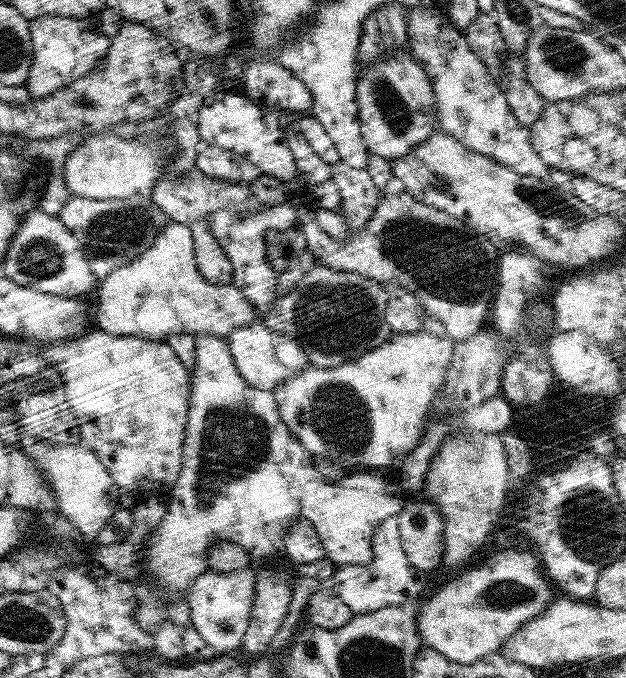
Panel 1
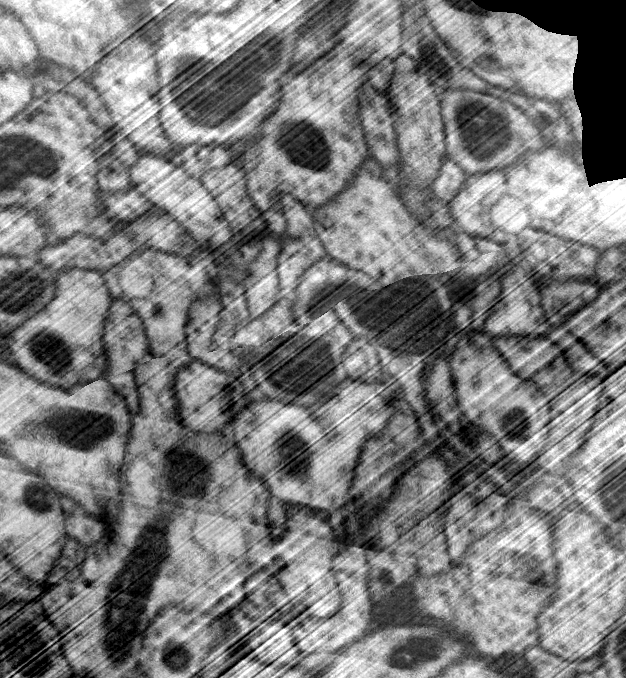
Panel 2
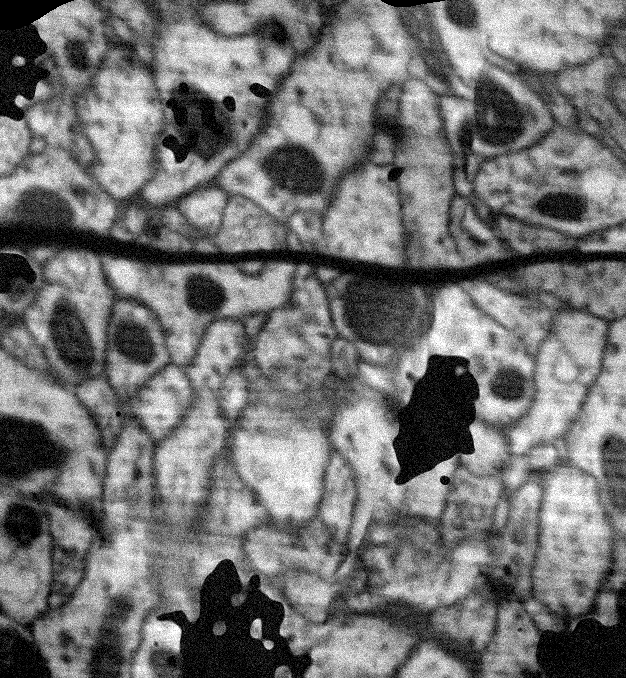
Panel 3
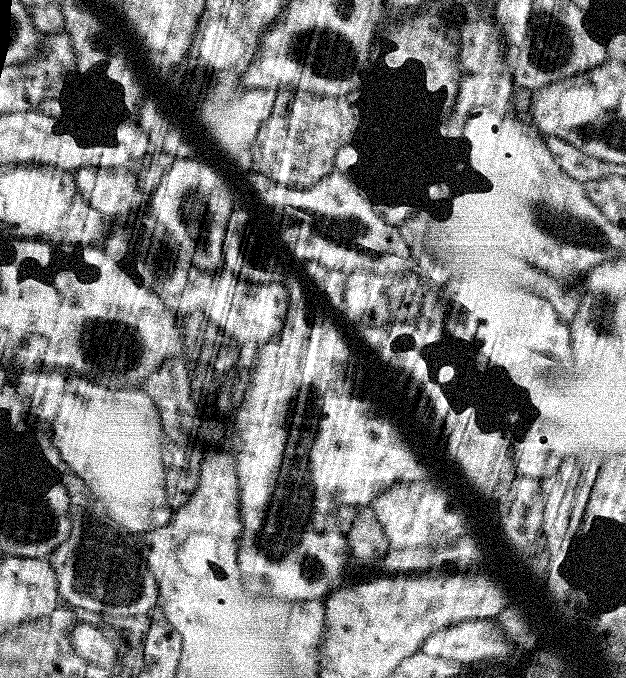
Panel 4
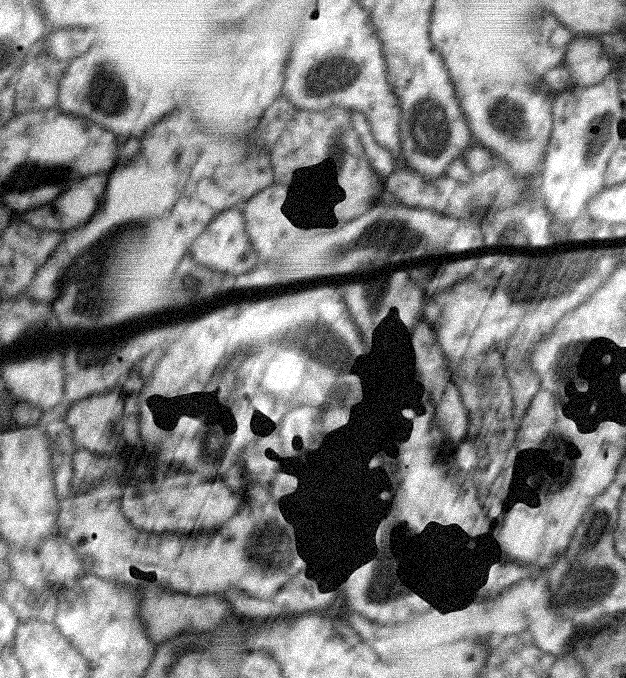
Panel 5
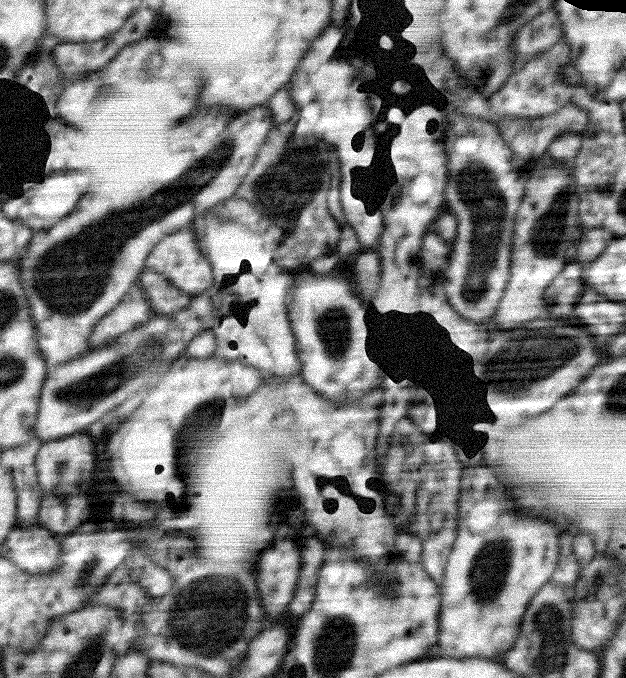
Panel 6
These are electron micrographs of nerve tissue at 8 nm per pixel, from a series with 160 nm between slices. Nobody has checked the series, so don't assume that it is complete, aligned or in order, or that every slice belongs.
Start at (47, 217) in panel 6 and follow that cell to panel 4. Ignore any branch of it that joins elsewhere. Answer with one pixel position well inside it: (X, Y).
(585, 169)

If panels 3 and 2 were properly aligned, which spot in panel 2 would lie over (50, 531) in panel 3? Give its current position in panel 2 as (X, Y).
(60, 506)

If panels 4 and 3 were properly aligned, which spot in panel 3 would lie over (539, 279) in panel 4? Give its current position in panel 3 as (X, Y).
(487, 308)

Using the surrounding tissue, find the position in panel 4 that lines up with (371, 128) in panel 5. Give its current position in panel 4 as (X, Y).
(249, 99)

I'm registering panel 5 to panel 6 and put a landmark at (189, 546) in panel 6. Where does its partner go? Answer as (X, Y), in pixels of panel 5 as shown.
(246, 470)

